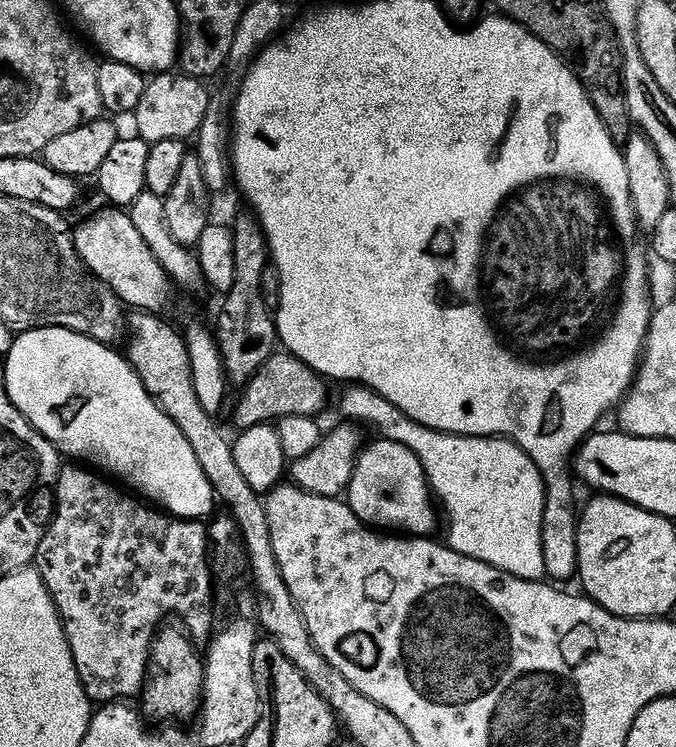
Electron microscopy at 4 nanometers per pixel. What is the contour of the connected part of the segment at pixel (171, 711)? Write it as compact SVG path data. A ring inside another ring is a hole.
M161 627L157 631L152 645L148 648L148 674L146 683L142 689L142 701L144 708L142 712L145 717L153 716L160 722L184 722L197 715L202 707L202 697L204 695L204 660L196 653L197 645L190 639L187 631L183 627L167 628Z

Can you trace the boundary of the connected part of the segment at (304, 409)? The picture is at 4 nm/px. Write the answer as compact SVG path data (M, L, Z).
M277 350L262 362L252 377L239 389L236 409L232 412L233 429L243 430L265 422L279 422L284 416L315 417L324 408L325 377L315 372L287 350Z

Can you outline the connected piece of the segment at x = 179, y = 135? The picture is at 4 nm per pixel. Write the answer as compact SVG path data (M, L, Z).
M160 70L156 76L145 83L142 98L138 98L138 106L134 113L136 119L135 135L140 136L148 145L162 142L162 138L174 138L187 141L195 137L202 126L202 118L206 118L206 110L210 93L203 79L189 76L183 70Z

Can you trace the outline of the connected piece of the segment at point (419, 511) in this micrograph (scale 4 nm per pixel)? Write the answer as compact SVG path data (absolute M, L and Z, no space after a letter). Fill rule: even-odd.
M376 438L373 444L365 443L361 447L346 489L346 503L352 507L357 518L373 529L391 530L396 534L428 536L431 528L436 524L436 516L438 520L438 508L434 503L426 474L422 470L422 462L418 462L418 458L405 444L383 438Z

